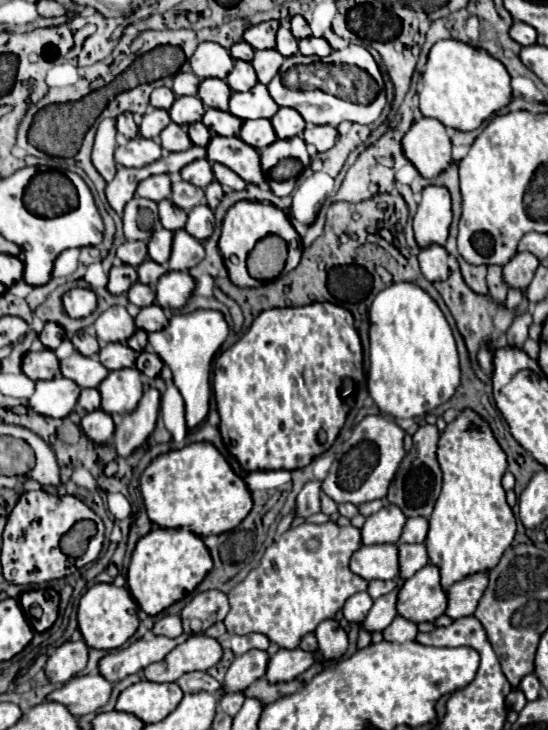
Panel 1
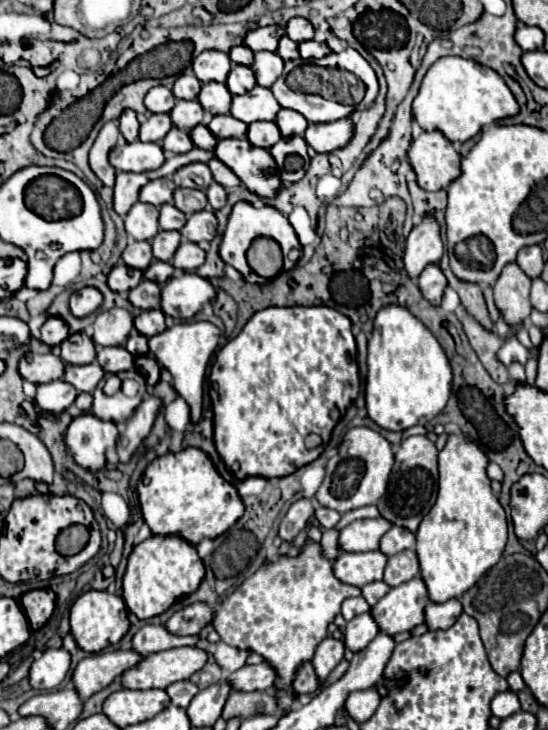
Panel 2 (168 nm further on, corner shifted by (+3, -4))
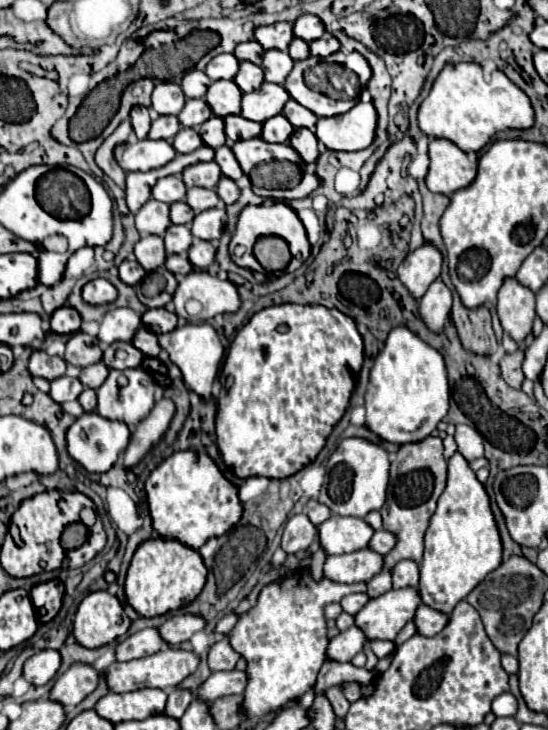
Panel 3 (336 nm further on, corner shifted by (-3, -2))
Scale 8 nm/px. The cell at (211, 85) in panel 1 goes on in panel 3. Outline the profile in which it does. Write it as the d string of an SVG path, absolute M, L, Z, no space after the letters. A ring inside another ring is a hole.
M233 80L227 82L213 82L207 90L207 104L211 106L215 116L229 116L241 112L241 96L243 92Z

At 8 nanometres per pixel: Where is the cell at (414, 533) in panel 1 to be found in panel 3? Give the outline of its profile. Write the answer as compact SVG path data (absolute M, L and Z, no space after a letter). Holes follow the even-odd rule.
M377 530L371 538L371 544L369 544L371 550L379 552L379 554L389 554L393 548L395 548L395 534L387 532L387 530Z

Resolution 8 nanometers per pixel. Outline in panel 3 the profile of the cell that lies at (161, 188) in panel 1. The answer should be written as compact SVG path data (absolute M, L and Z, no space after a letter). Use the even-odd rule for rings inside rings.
M165 176L153 186L153 198L165 204L173 204L185 198L185 184L179 176Z

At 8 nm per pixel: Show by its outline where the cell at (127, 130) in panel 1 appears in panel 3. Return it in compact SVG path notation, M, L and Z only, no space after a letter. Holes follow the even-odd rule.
M135 106L131 110L131 124L133 124L133 130L137 134L139 140L147 138L147 132L149 132L149 112L145 106Z

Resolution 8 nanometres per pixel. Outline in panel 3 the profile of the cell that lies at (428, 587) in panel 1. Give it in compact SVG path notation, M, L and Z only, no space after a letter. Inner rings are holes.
M417 588L389 590L387 594L369 600L355 616L355 624L369 640L393 640L401 628L415 618L419 604L421 598Z

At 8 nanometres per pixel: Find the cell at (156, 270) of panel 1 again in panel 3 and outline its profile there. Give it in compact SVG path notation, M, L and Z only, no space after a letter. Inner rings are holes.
M169 254L167 260L165 260L165 268L171 270L173 274L177 274L177 272L179 274L187 274L187 272L193 270L191 262L185 256L179 256L179 254Z

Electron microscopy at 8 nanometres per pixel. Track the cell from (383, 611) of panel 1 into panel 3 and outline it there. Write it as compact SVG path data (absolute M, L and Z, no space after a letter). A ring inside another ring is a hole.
M353 624L339 636L331 638L329 648L327 648L327 658L337 660L337 662L349 662L367 644L369 644L369 638L363 634L363 630L359 630L359 626Z

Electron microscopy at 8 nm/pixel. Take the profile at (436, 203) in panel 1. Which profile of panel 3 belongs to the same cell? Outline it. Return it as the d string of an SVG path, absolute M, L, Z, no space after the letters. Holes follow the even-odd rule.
M425 242L417 250L411 250L407 258L401 262L397 274L399 280L407 286L411 296L417 300L427 292L429 284L439 278L443 266L443 256L439 248L431 242Z

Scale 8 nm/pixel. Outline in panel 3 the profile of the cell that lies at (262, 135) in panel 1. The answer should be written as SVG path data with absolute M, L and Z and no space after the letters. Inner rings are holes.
M279 114L279 116L273 116L263 122L261 138L265 142L287 142L291 132L293 132L293 126L289 124L289 120L283 114Z

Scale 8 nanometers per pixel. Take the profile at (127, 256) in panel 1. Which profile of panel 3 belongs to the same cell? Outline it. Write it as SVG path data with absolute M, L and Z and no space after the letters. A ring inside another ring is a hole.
M143 236L137 244L135 244L135 258L137 262L147 270L157 270L159 266L163 266L165 262L165 248L163 248L163 240L159 236Z

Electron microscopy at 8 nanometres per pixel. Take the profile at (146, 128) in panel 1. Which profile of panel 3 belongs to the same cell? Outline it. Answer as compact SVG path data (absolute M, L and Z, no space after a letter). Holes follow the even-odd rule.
M159 116L151 122L149 138L151 140L171 140L181 130L181 122L177 116Z

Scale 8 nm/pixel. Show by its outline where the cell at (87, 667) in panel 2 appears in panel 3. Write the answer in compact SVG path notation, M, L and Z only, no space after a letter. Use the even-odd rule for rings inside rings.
M77 662L63 676L59 676L49 698L61 702L63 706L79 704L97 688L99 676L101 676L101 672L95 666Z

